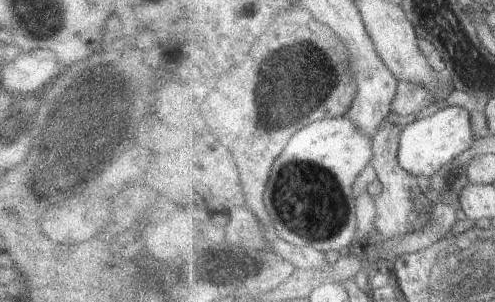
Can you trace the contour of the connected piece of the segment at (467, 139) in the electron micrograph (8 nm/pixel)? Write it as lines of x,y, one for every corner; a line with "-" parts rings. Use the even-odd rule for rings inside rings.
446,106
438,113
415,120
404,128
400,141
400,164
416,176
424,175
430,179
433,173
441,171
445,165
453,164
457,157
471,149
477,139
473,127
473,112
469,113
459,106

